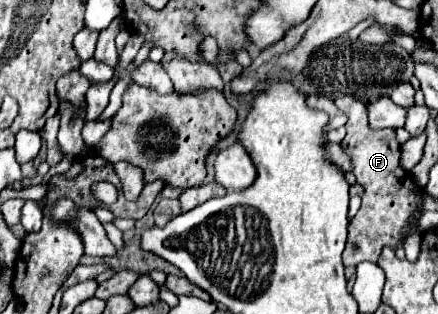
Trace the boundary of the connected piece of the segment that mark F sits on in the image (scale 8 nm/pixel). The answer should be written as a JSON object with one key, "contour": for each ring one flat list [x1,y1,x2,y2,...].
{"contour":[[343,96,335,100,337,108,349,116,345,128,347,136,343,138,341,146,351,156,353,162,353,174,357,178,357,184,365,188,361,196,361,208,357,216,349,224,349,236,347,246,343,252,343,264,345,266,357,266,363,260,375,262,381,254,383,246,395,248,399,242,399,230,405,222,409,222,409,216,419,218,421,212,421,188,411,180,411,176,399,166,399,142,395,140,395,130,373,130,369,128,365,104]]}

